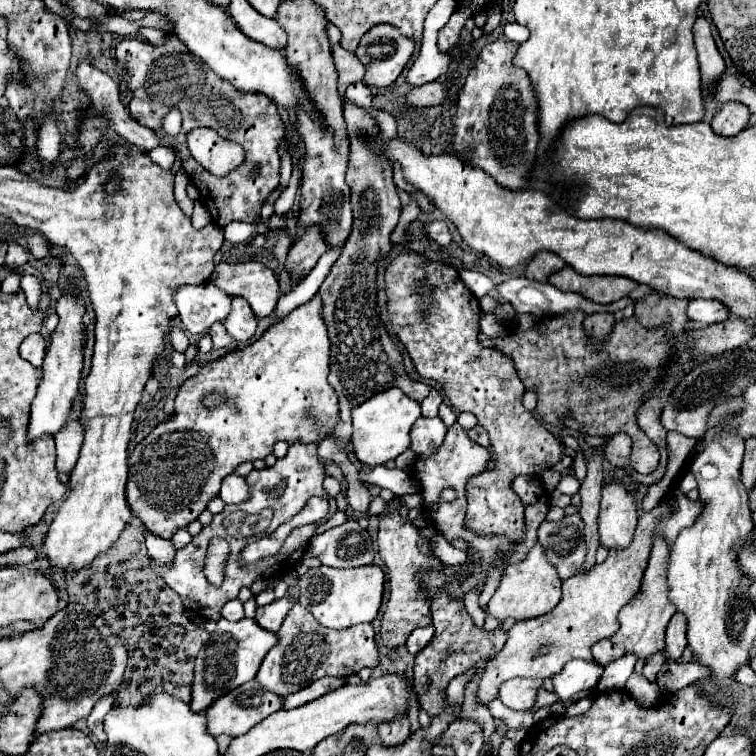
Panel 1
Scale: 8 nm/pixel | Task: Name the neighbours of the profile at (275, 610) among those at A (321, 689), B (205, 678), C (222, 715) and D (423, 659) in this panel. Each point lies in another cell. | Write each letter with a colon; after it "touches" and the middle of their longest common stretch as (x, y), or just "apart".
A: apart
B: touches (263, 627)
C: apart
D: apart

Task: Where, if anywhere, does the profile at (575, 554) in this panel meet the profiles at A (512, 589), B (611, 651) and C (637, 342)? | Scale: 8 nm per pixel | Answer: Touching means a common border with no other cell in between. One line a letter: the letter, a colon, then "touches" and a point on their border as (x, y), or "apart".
A: touches (549, 561)
B: apart
C: apart

